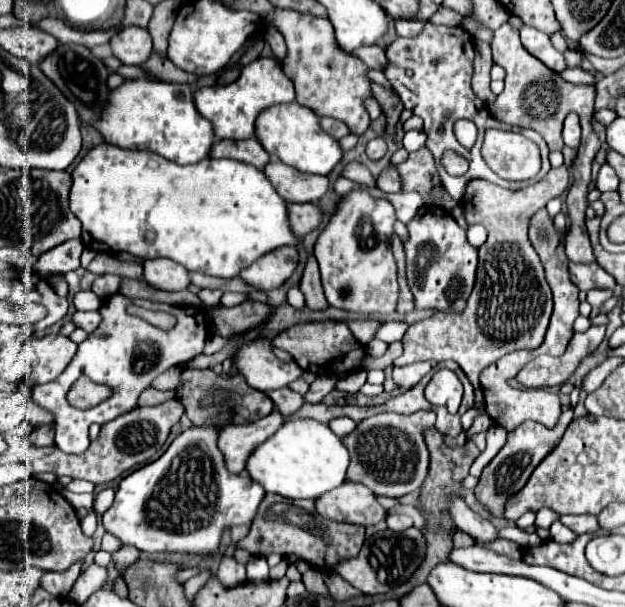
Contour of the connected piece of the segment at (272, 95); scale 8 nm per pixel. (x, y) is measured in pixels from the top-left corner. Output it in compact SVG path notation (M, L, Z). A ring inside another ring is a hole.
M257 58L247 64L239 78L227 86L211 86L199 88L195 92L195 106L203 118L213 122L215 138L223 140L249 140L255 136L255 120L257 116L275 104L285 104L295 100L293 82L283 74L281 64L275 58Z

